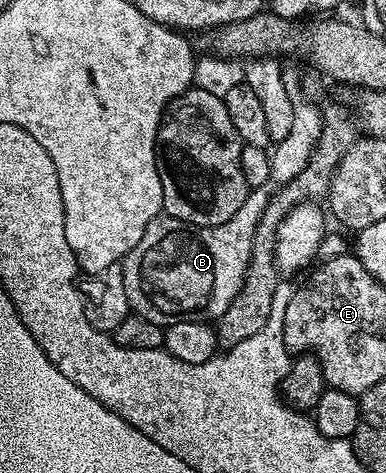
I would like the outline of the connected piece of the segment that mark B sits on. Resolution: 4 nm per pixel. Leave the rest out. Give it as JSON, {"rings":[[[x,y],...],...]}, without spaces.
{"rings":[[[288,65],[282,66],[281,76],[283,77],[283,89],[287,89],[287,97],[291,97],[293,116],[289,122],[287,137],[283,137],[283,141],[275,144],[269,156],[271,165],[269,182],[262,187],[252,188],[249,196],[243,201],[243,205],[239,205],[239,213],[235,213],[235,217],[231,217],[231,221],[218,227],[192,227],[190,223],[168,217],[153,219],[151,225],[147,225],[147,233],[143,233],[143,237],[139,237],[139,245],[135,245],[135,249],[131,249],[131,253],[127,253],[121,263],[125,275],[120,280],[120,286],[123,288],[124,302],[126,304],[129,302],[128,310],[132,314],[141,315],[147,321],[164,328],[176,323],[212,324],[221,319],[223,313],[227,313],[231,301],[235,301],[249,268],[251,245],[259,217],[263,217],[263,209],[269,204],[275,188],[282,187],[287,181],[291,181],[291,177],[295,177],[303,169],[307,169],[307,161],[311,161],[311,153],[315,153],[315,145],[319,141],[321,132],[322,108],[316,107],[309,100],[308,93],[301,88],[300,69],[288,67]]]}

